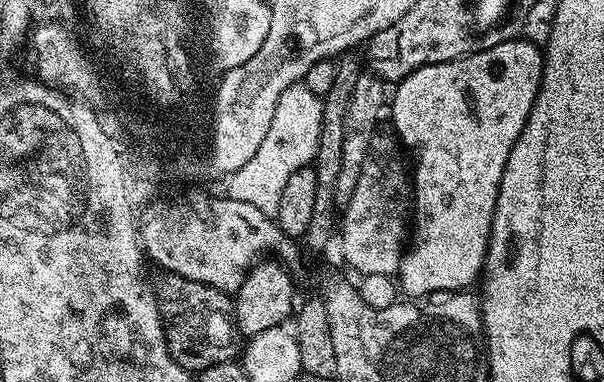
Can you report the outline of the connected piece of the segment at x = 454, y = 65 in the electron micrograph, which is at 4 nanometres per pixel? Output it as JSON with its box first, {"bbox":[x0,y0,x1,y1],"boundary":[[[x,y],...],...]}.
{"bbox":[388,40,543,300],"boundary":[[[529,40],[522,42],[495,41],[477,52],[454,58],[451,62],[441,62],[420,68],[412,72],[407,78],[393,87],[392,97],[388,102],[388,122],[392,127],[399,143],[410,150],[414,150],[414,166],[412,162],[412,233],[408,238],[402,262],[398,265],[396,275],[397,285],[407,299],[421,300],[427,294],[435,294],[441,290],[464,290],[471,284],[470,281],[477,279],[482,273],[482,265],[486,262],[486,249],[490,243],[490,229],[492,228],[492,216],[496,208],[496,196],[500,192],[500,180],[504,172],[504,164],[508,164],[508,156],[520,136],[524,132],[524,124],[528,120],[528,112],[532,112],[532,104],[538,95],[538,89],[542,83],[542,60],[543,51],[535,43]]]}

